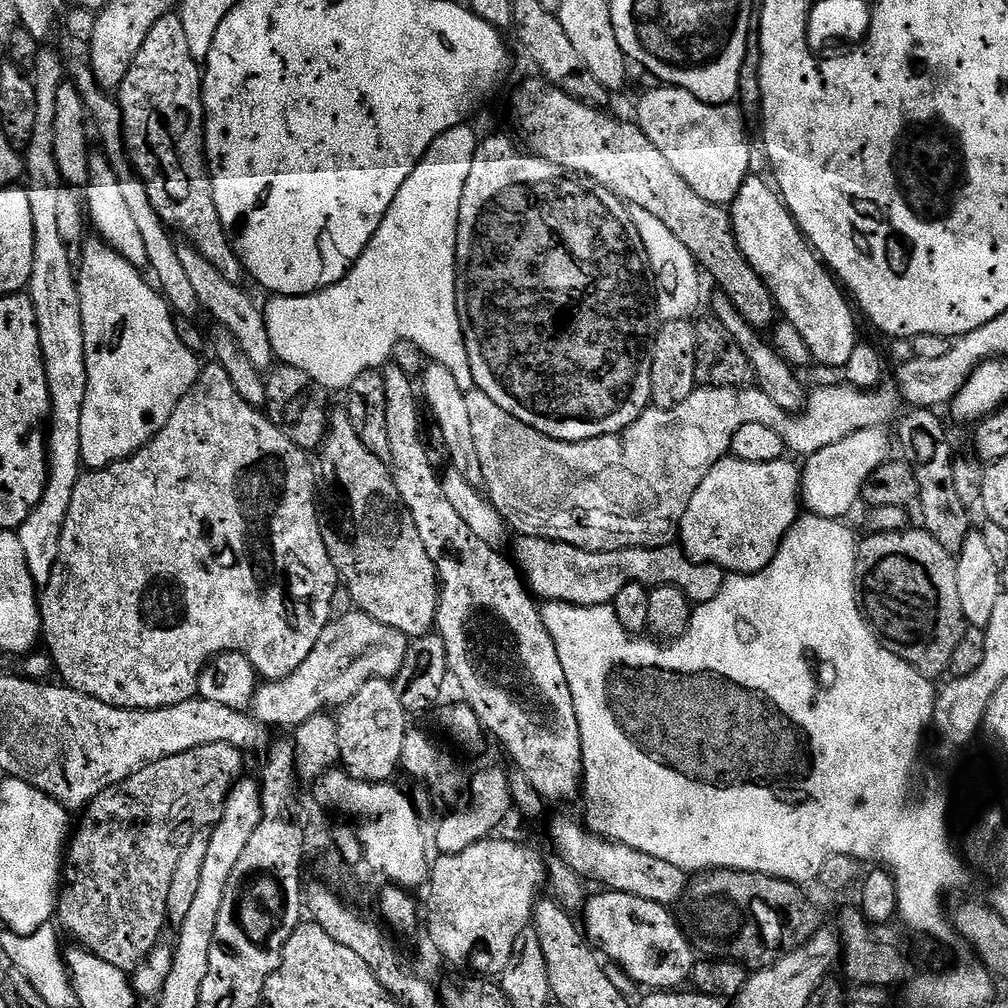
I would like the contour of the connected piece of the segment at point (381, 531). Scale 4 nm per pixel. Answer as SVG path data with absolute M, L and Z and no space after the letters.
M336 416L332 420L332 429L328 432L328 437L324 440L324 453L320 456L320 464L318 460L318 468L328 480L336 480L336 484L340 487L340 492L344 495L344 521L340 524L340 529L336 532L336 540L334 538L328 540L328 552L332 555L332 561L336 567L337 573L348 583L348 592L352 595L352 600L359 611L370 614L370 618L378 618L378 622L386 622L386 626L394 626L394 630L398 630L403 636L415 638L417 636L427 636L436 627L436 611L440 605L440 582L436 574L436 562L433 556L426 554L426 546L422 546L422 534L418 534L418 526L414 526L414 518L410 518L410 510L406 510L406 506L402 502L402 494L398 494L398 486L394 486L394 478L392 470L387 463L376 452L368 449L366 441L360 437L360 432L356 429L356 424L348 416Z

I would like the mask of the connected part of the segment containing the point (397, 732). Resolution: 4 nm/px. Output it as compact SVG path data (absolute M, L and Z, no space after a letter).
M371 680L346 702L336 716L338 726L338 750L343 771L356 780L365 780L371 784L383 784L393 779L392 775L400 768L402 746L406 742L406 734L410 731L410 713L398 702L396 685L392 680Z

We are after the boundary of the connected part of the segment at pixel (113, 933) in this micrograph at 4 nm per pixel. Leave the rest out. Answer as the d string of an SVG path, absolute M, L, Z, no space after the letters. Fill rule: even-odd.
M211 744L210 746L198 746L194 750L186 750L186 754L174 754L162 758L153 764L147 764L145 768L139 768L130 778L126 778L120 784L110 786L105 792L99 792L92 803L83 809L84 817L80 820L80 829L75 829L70 843L66 848L66 859L62 869L62 887L58 897L58 924L65 933L73 936L75 943L88 952L93 952L102 962L110 962L118 970L132 974L140 964L155 950L156 945L161 943L160 936L168 924L168 909L170 907L170 881L174 879L174 870L178 870L178 862L182 854L190 846L192 837L211 829L220 821L226 806L226 798L230 790L236 785L237 780L245 775L244 760L245 753L234 746L225 744Z

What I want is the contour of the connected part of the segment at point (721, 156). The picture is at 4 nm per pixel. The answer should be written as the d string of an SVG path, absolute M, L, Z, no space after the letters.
M656 87L660 88L650 89L636 108L638 127L662 150L662 158L690 182L694 194L702 194L706 202L731 205L752 164L752 148L744 133L745 113L732 104L704 104L681 88Z

